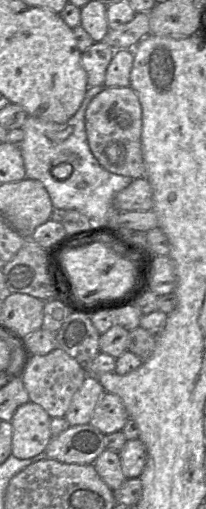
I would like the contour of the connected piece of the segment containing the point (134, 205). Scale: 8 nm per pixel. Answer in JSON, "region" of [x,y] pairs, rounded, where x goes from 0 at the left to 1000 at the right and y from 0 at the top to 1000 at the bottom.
{"region":[[[704,346],[646,352],[631,363],[553,385],[549,403],[568,415],[738,413],[738,369],[718,352]]]}

